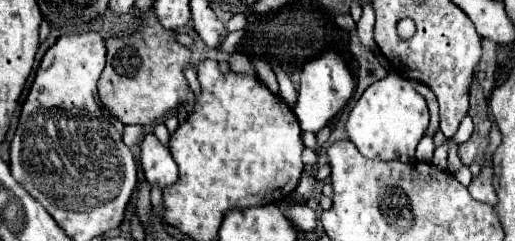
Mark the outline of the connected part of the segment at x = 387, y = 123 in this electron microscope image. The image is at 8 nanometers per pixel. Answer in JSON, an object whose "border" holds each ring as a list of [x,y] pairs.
{"border":[[[389,74],[363,92],[363,96],[357,100],[349,114],[345,130],[347,138],[365,158],[415,164],[415,148],[425,136],[427,126],[429,110],[425,98],[411,86],[409,80],[401,78],[399,74]]]}

